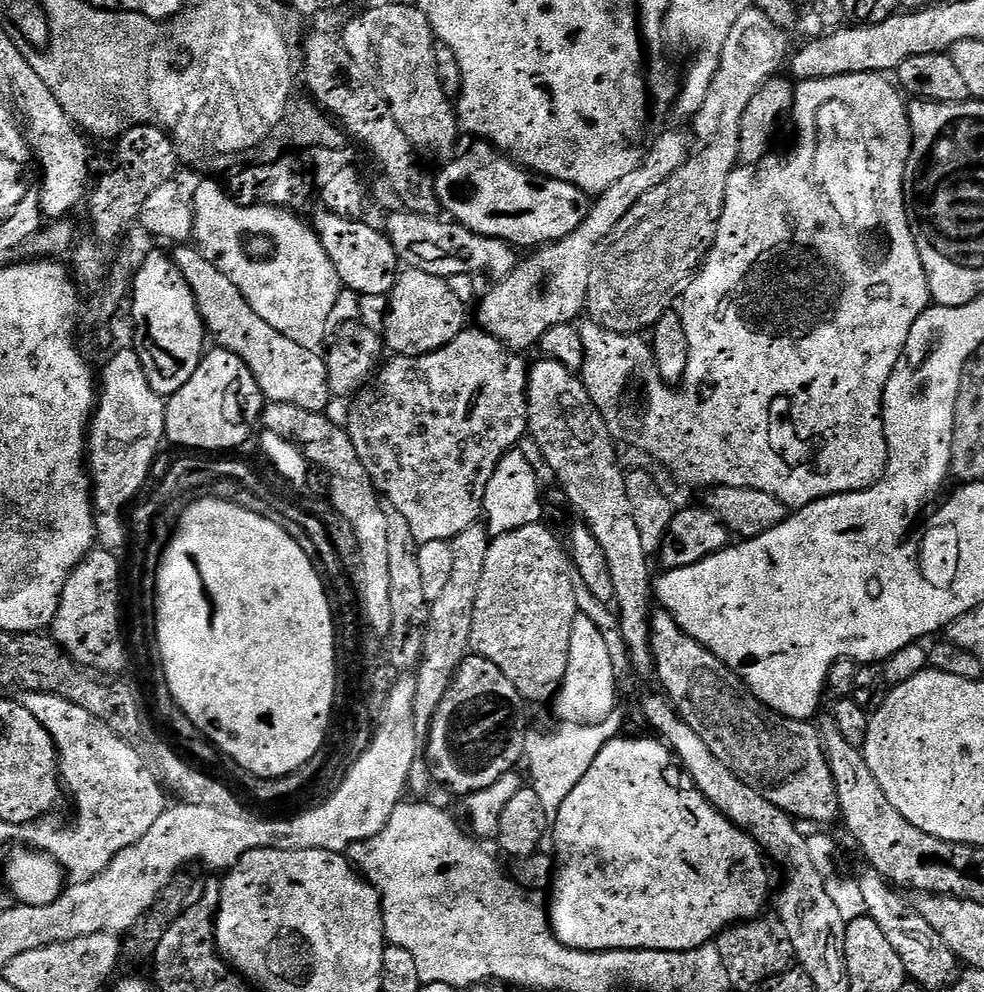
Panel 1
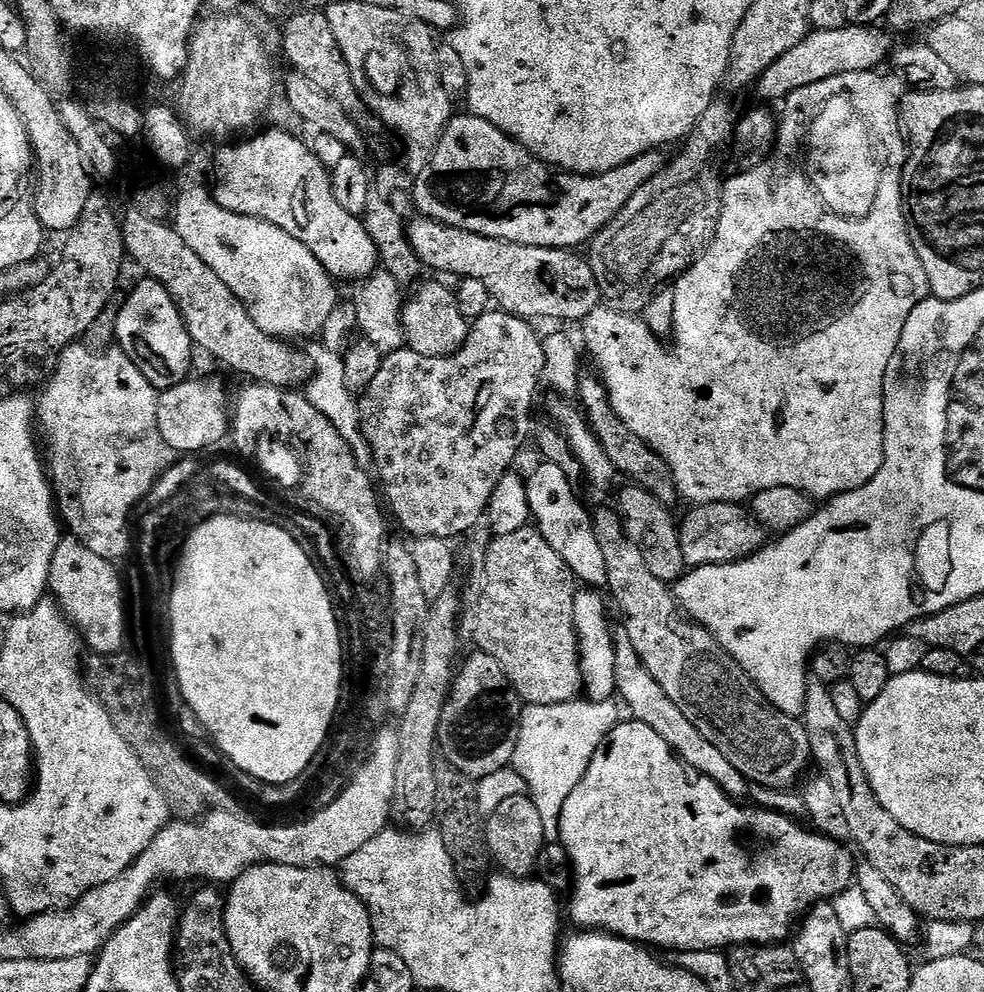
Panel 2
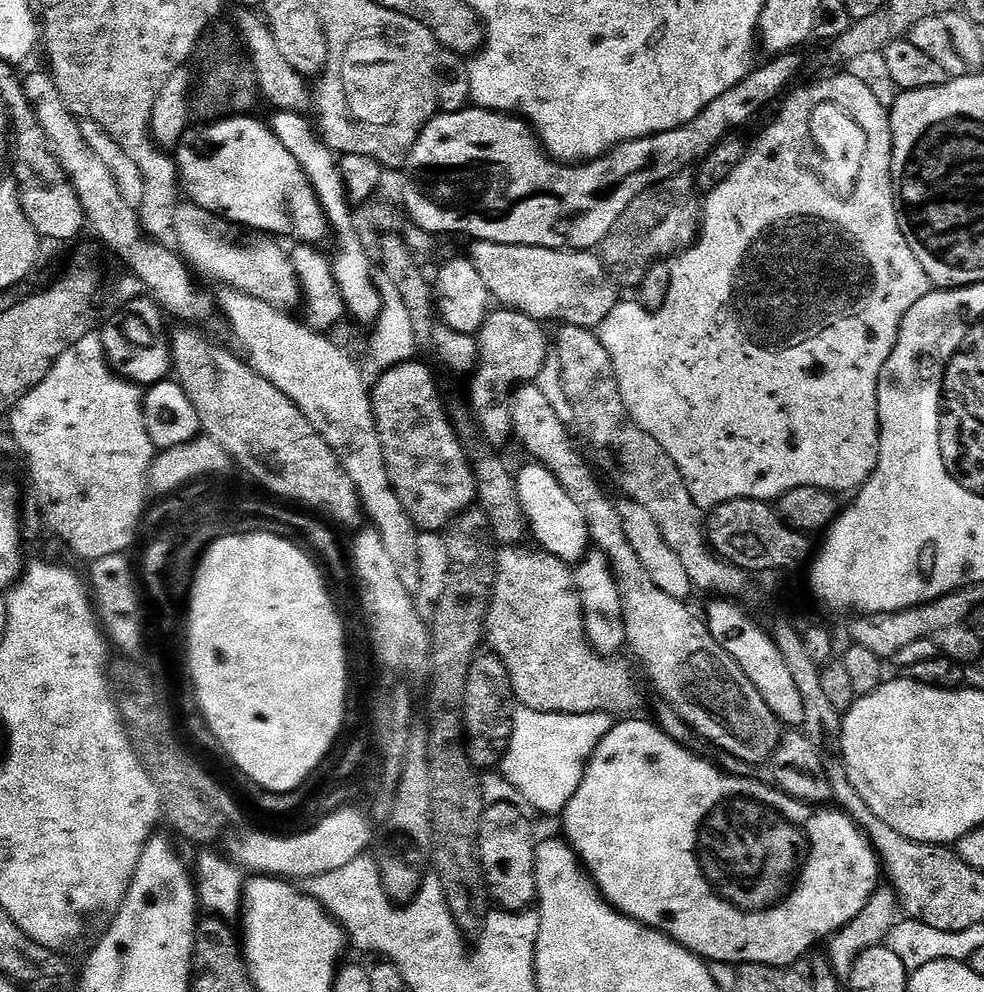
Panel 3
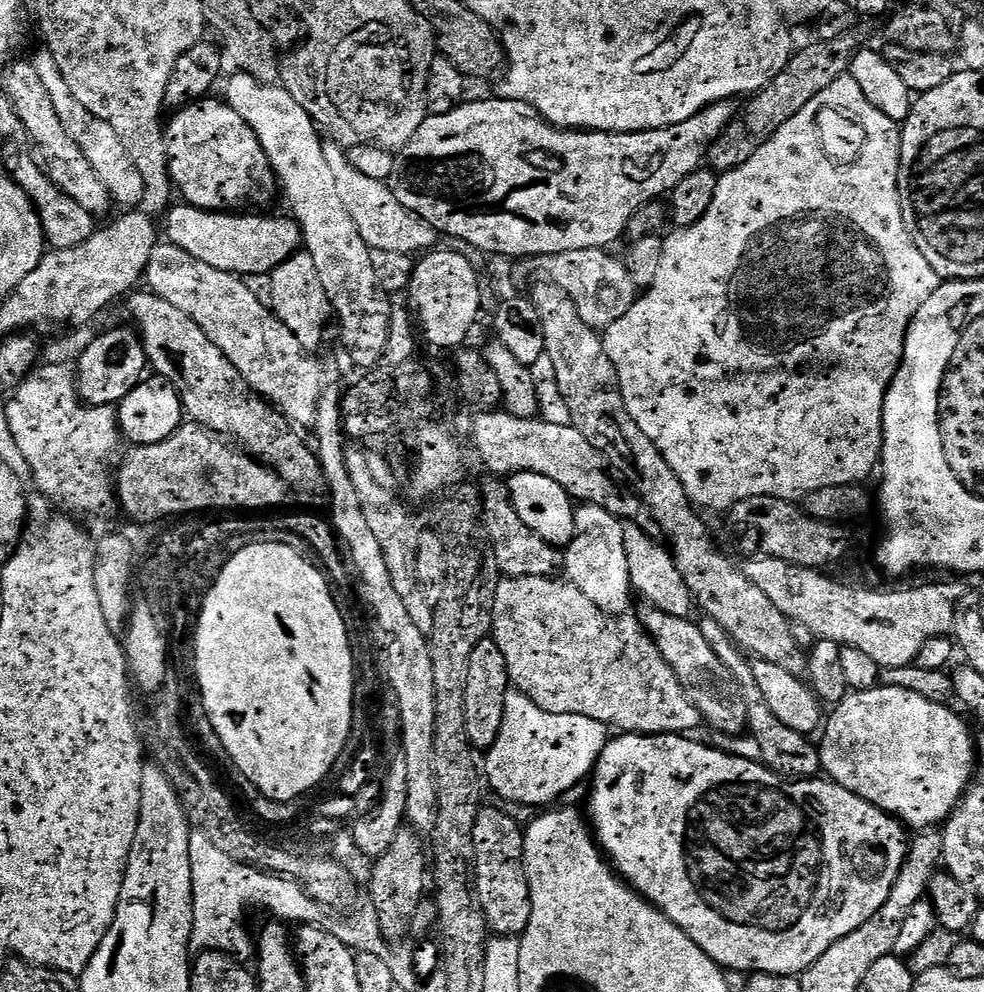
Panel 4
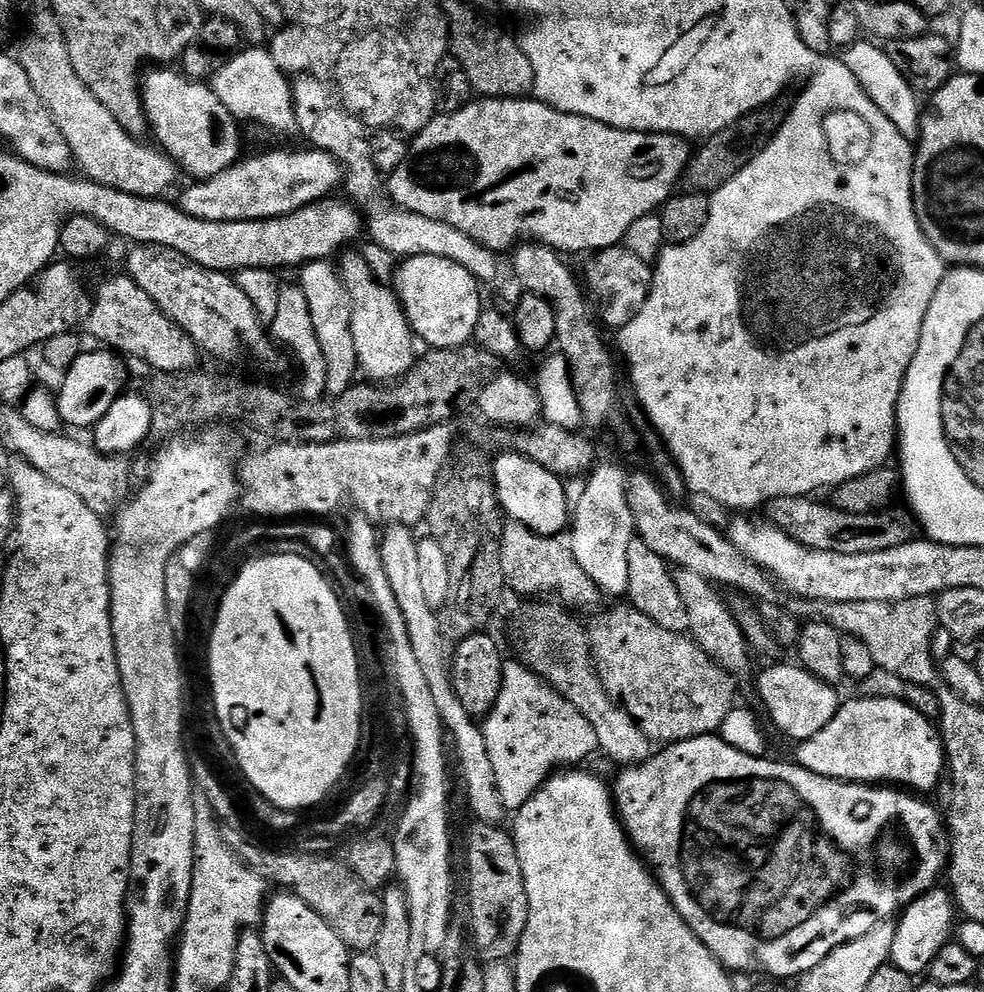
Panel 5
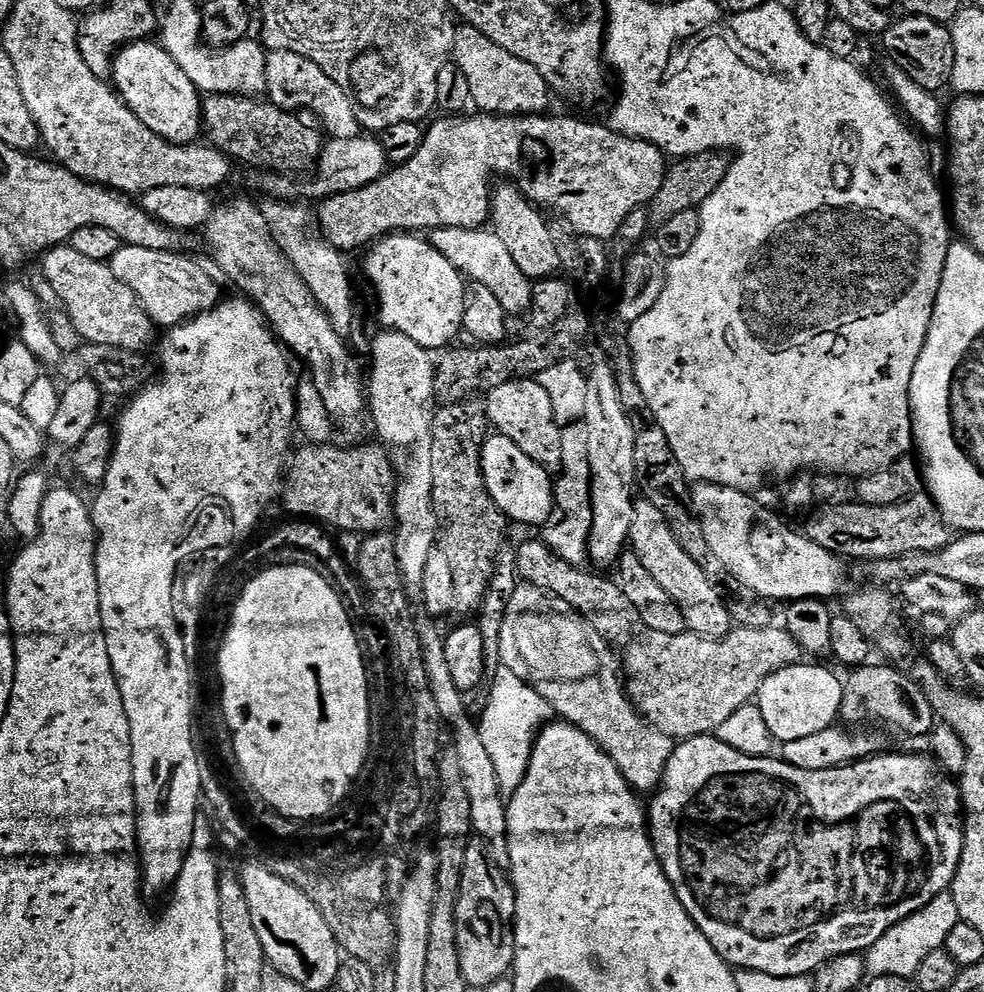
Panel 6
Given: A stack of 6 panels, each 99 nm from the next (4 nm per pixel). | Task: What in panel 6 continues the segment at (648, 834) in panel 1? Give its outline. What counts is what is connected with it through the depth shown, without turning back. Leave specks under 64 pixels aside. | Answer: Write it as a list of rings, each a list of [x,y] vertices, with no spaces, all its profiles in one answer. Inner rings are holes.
[[[712,734],[695,736],[693,740],[677,743],[675,750],[672,752],[670,762],[664,771],[664,782],[656,789],[654,795],[651,797],[651,800],[653,799],[652,805],[650,803],[647,805],[646,823],[652,838],[652,845],[656,851],[656,857],[659,858],[660,864],[664,868],[666,878],[674,886],[674,894],[678,894],[678,902],[682,902],[686,914],[690,914],[690,918],[694,918],[698,930],[702,930],[702,934],[706,934],[706,938],[710,938],[710,946],[714,946],[714,950],[718,950],[720,957],[733,969],[748,969],[750,971],[765,972],[768,975],[774,976],[808,976],[809,974],[815,973],[817,969],[837,956],[846,956],[852,953],[867,953],[868,949],[874,946],[874,942],[878,942],[878,938],[882,938],[882,934],[886,934],[886,930],[890,930],[898,922],[910,918],[910,914],[914,914],[918,910],[925,908],[930,902],[934,902],[934,898],[938,898],[938,894],[942,894],[951,889],[952,879],[956,876],[956,871],[962,858],[962,850],[964,849],[964,802],[960,797],[959,783],[952,776],[948,775],[931,755],[880,755],[873,754],[867,760],[858,760],[854,764],[843,764],[841,768],[814,770],[811,772],[810,770],[798,770],[794,766],[787,764],[782,758],[747,756],[730,746],[726,746],[726,742],[716,739],[715,735]]]

